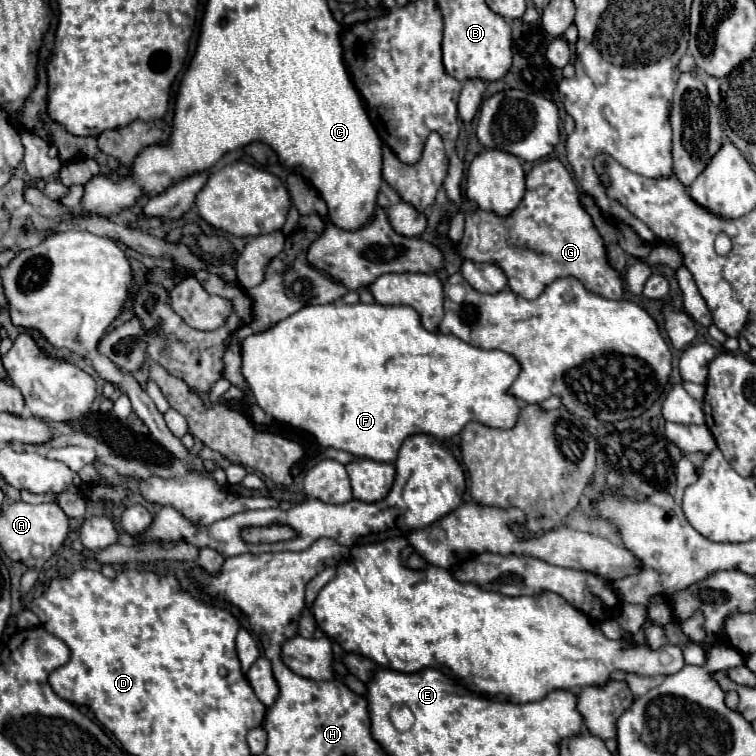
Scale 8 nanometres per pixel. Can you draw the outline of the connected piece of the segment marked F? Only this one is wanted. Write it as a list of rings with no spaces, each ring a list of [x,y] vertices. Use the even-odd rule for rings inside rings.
[[[357,303],[357,305],[307,305],[301,311],[293,313],[289,319],[277,323],[273,329],[259,333],[259,335],[251,335],[243,341],[243,375],[251,387],[251,393],[255,395],[259,407],[267,413],[271,413],[277,421],[289,423],[293,427],[305,429],[311,435],[315,435],[317,443],[321,447],[333,447],[333,449],[343,449],[349,451],[357,457],[367,457],[367,459],[375,459],[375,461],[385,461],[391,463],[397,459],[399,447],[401,443],[415,433],[425,433],[425,435],[433,435],[437,441],[445,441],[451,439],[453,435],[457,435],[469,421],[477,421],[481,425],[487,427],[495,427],[495,429],[513,429],[517,425],[517,419],[521,415],[521,407],[519,407],[519,399],[509,395],[509,387],[513,385],[513,381],[517,379],[521,365],[519,361],[505,353],[505,351],[487,351],[481,347],[473,347],[461,339],[457,339],[455,335],[443,335],[443,333],[431,333],[421,325],[421,317],[413,307],[405,307],[405,305],[367,305],[367,303]]]

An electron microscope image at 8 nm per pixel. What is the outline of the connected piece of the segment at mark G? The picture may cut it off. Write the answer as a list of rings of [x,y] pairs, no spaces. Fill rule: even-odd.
[[[545,159],[527,173],[527,191],[511,217],[501,219],[487,211],[465,215],[465,233],[455,251],[477,263],[495,263],[509,277],[509,289],[525,299],[535,299],[547,285],[561,277],[577,277],[589,291],[605,299],[623,297],[623,277],[609,265],[603,239],[599,237],[589,213],[579,203],[577,185],[559,159]],[[495,223],[509,231],[509,245],[501,251],[479,251],[479,225]]]

